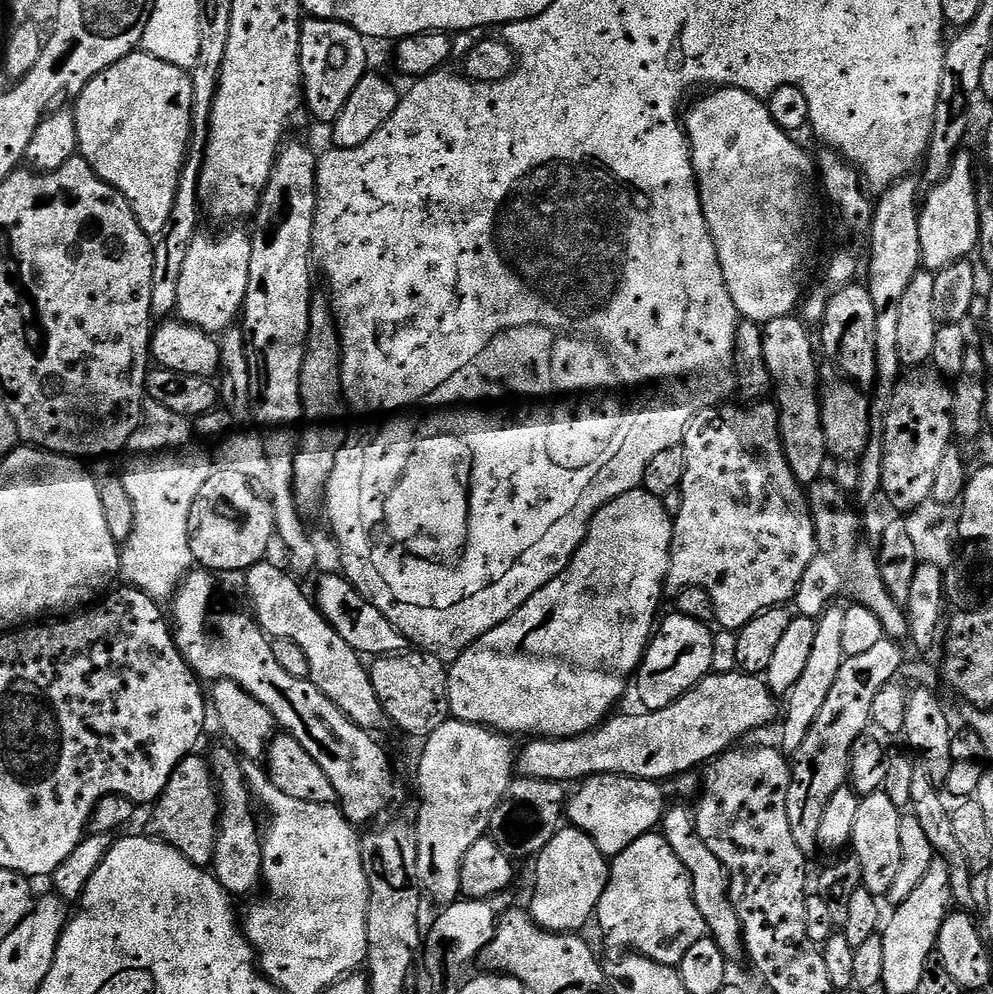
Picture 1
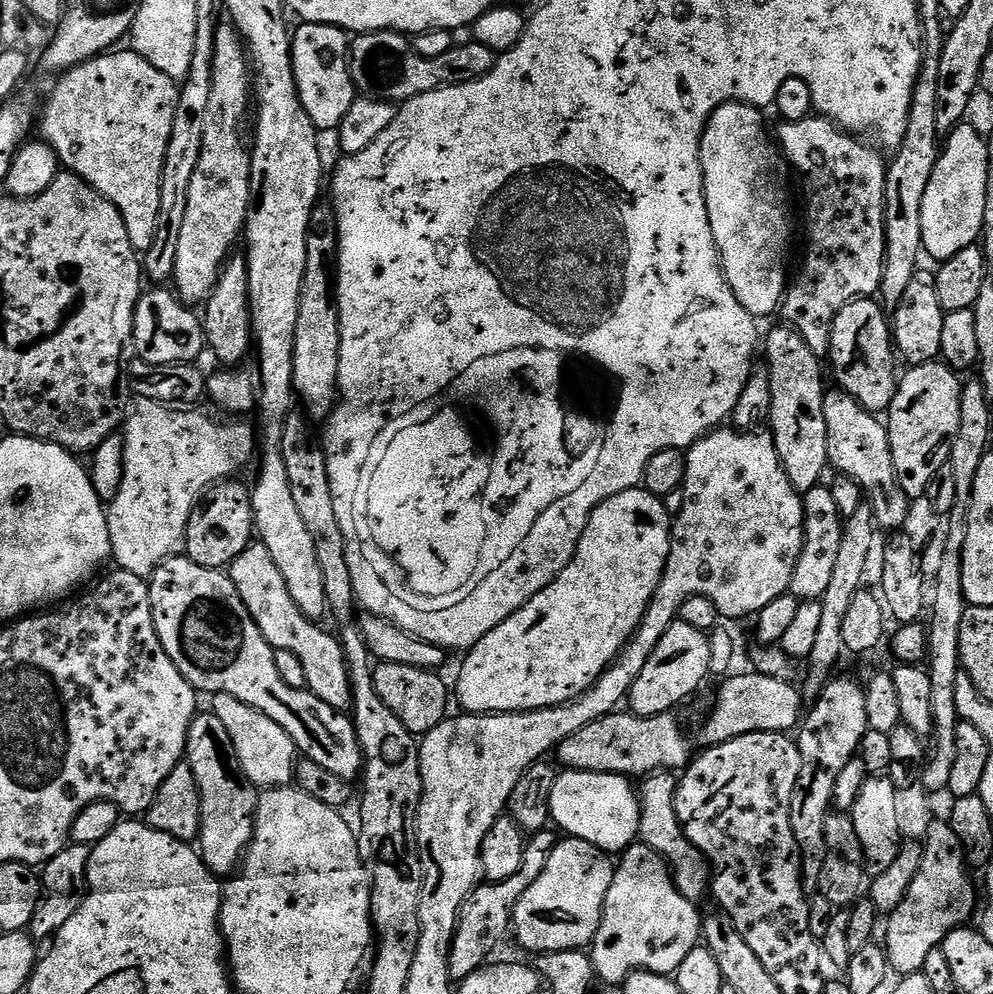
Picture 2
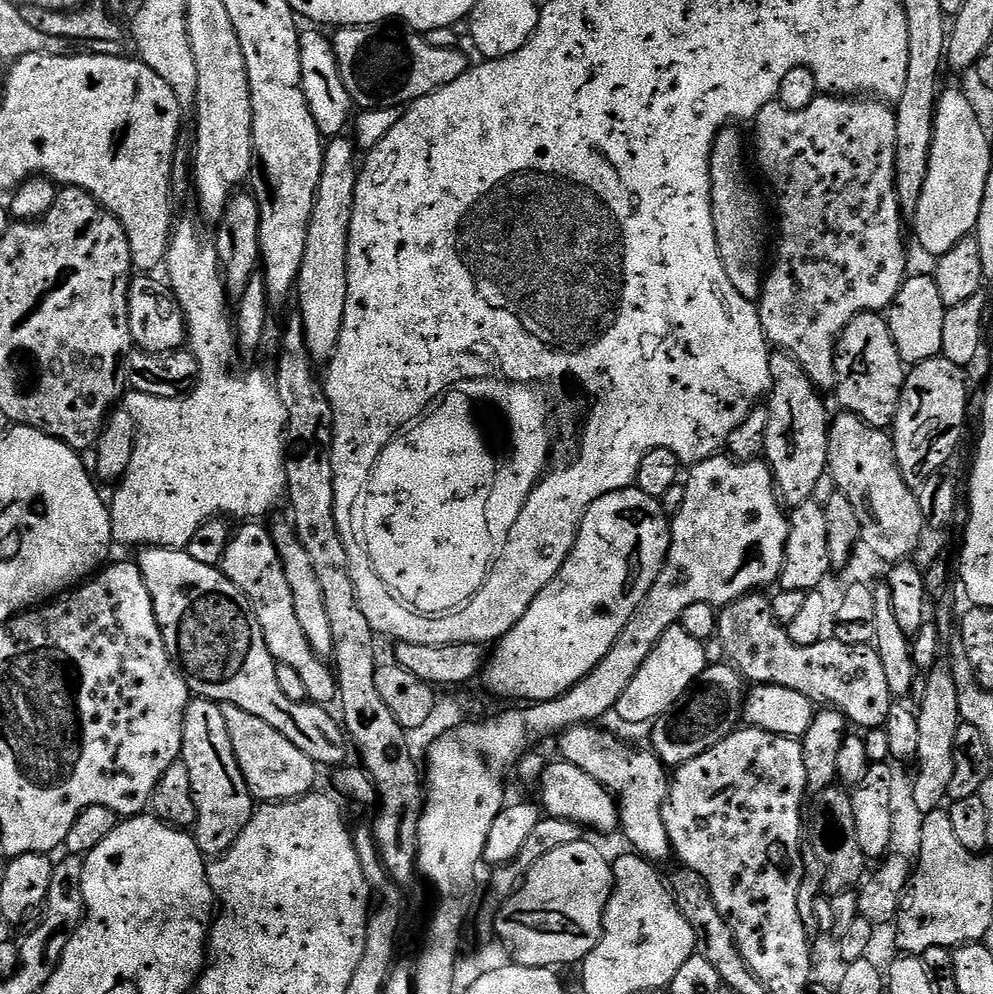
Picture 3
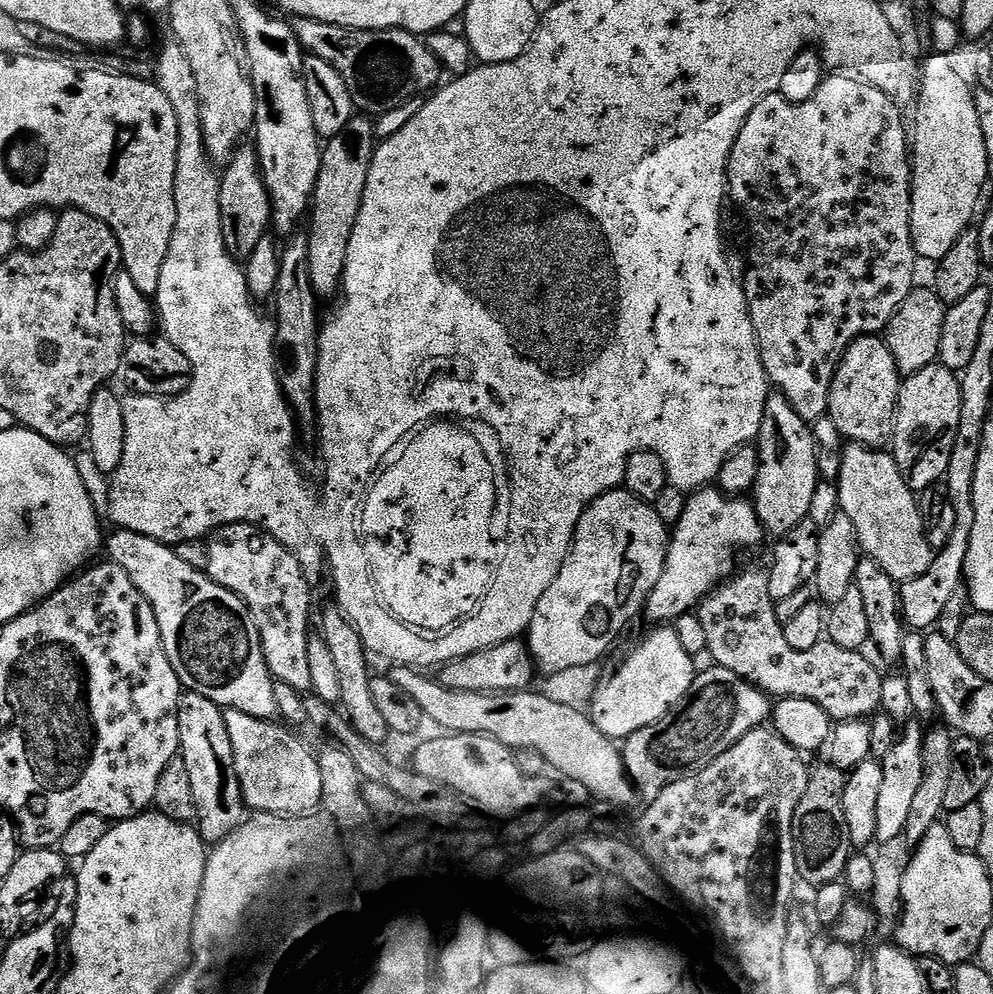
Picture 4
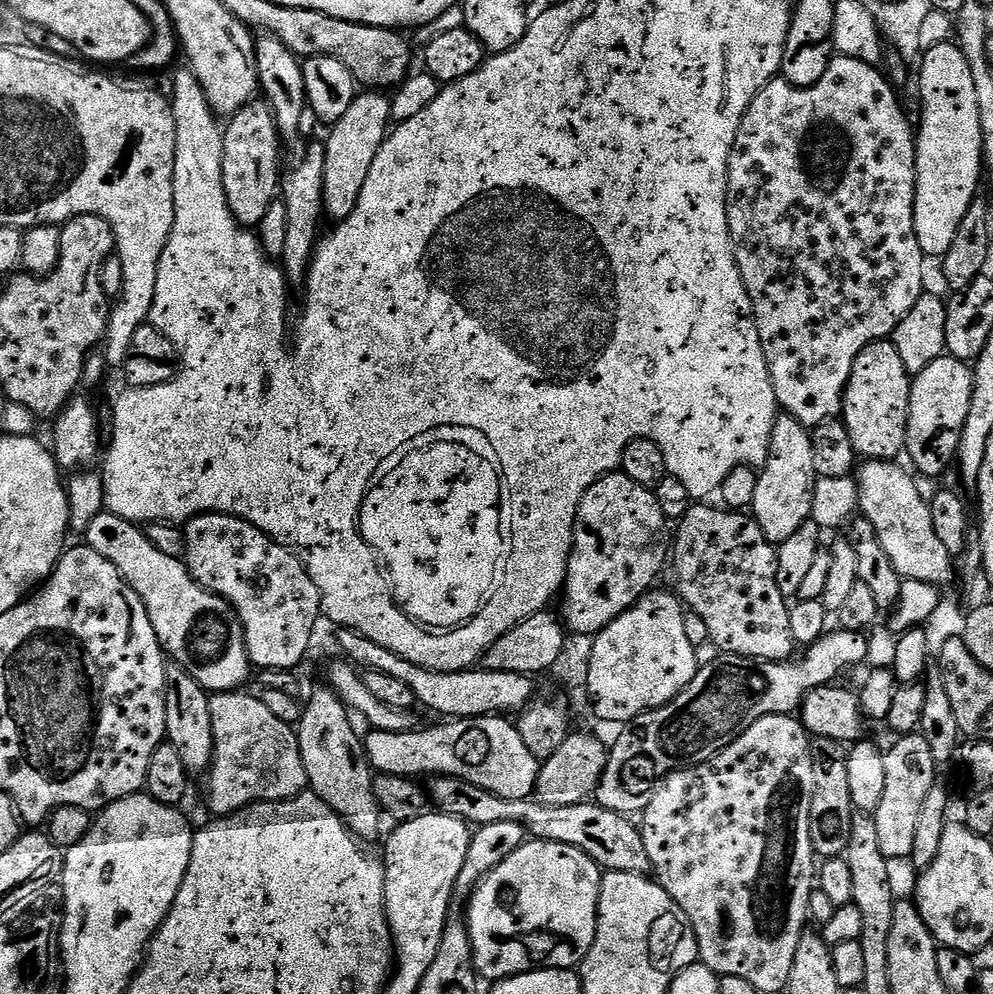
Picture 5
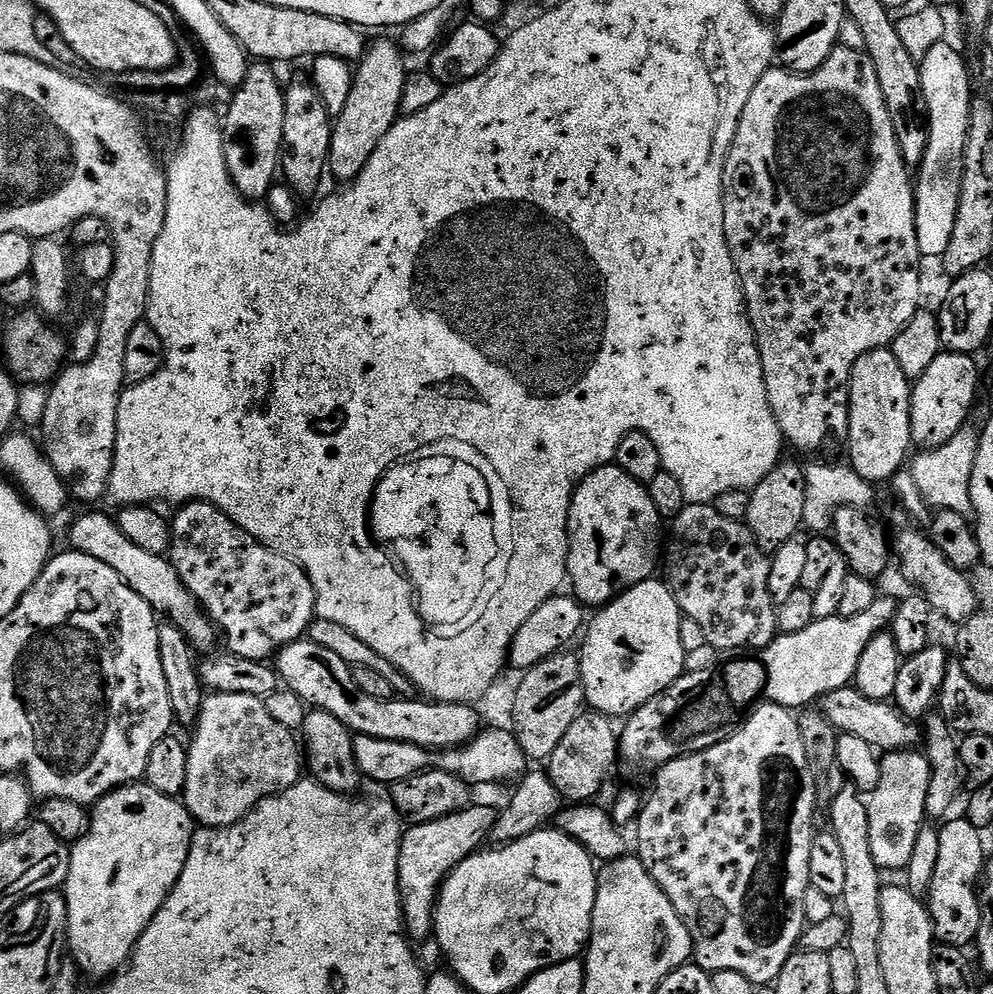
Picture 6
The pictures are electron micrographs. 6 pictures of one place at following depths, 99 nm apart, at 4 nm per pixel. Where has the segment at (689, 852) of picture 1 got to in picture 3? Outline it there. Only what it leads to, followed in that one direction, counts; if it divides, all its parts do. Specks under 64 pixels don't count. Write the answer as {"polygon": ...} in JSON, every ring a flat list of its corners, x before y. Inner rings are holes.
{"polygon":[[580,725,568,728,558,738,560,743,559,755,572,765,578,766,582,771,590,774,605,789,617,797,617,805,620,810,620,828,626,839,632,843,631,851,635,855,643,856,645,860,661,862,667,856,673,855,670,834,666,834,666,822,662,820,662,810,668,797,670,787,669,769,661,762,660,757,651,750,639,752,628,744,620,744,619,740,612,734,600,730,595,725]]}

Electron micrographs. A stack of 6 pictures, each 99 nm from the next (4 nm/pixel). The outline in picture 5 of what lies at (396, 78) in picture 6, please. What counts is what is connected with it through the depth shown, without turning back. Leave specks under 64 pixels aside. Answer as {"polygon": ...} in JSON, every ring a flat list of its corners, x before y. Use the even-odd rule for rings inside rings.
{"polygon":[[364,90,361,91,355,98,354,102,350,102,350,110,346,110,346,114,342,114,342,118,338,118,338,122,331,125,328,140,323,141,324,149,326,150,326,174,324,175,324,211,327,219,332,222,339,222,350,218,350,214,354,214,354,206,358,206,358,198,362,194,362,186,366,186,366,174,370,174,370,166,374,166,374,158,378,158,378,150,382,150,382,142,387,140,390,131,390,125,393,123,392,118,392,102,391,99,383,91,380,90]]}

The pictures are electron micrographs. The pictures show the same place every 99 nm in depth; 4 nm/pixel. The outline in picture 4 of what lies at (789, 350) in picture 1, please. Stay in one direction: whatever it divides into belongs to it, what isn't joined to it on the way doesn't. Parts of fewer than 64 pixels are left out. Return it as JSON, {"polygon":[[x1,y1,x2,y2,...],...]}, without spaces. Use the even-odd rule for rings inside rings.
{"polygon":[[780,390,773,391,766,402,766,410,762,418,758,447,760,450,760,473,756,479,754,500,758,505,759,515,773,537,785,536,794,526,798,526,812,514,814,494,821,491,820,456,816,453,816,436,811,432,809,421,800,416,798,410]]}

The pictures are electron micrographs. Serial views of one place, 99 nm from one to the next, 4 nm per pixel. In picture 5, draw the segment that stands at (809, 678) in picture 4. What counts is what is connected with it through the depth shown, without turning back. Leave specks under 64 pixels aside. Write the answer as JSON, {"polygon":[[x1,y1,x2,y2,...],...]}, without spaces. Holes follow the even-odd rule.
{"polygon":[[704,502,693,504,675,527,670,568,674,570,676,594,693,615,705,622,709,641,717,651,738,653,765,663,789,661,796,641,787,629,788,600,777,578,777,547,755,525,751,515,712,506]]}

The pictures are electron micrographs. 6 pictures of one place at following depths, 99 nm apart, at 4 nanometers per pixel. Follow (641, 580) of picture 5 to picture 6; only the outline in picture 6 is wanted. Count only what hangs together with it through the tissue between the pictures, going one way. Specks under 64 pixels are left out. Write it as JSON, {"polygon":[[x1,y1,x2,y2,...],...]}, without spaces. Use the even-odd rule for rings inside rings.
{"polygon":[[610,463,604,464,600,468,596,468,587,476,586,479,579,484,576,488,576,493,572,496,570,502,570,514,568,515,568,575,570,577,570,588,574,593,577,600,585,606,603,606,608,604,611,600,615,600,620,593,624,592,627,588,634,587,635,584,641,584,644,580,653,579,654,573,652,572,662,560,662,548,660,552,660,524,662,525,662,518,658,514,658,510,654,506,654,502,650,498,647,487,639,484,634,478,630,478,630,474,626,474,626,470,622,470,617,464]]}

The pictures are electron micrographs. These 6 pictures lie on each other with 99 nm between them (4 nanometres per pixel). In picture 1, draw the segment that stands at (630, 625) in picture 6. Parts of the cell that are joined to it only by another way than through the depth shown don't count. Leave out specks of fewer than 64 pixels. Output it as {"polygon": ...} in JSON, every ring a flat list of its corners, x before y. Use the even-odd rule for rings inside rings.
{"polygon":[[665,615,659,621,648,650,644,653,644,659,641,660,634,676,634,692,636,688,641,702,644,703,641,705,649,712,670,706,678,698,682,698,682,694,689,692,703,676,713,671,713,629,694,618,671,615]]}

